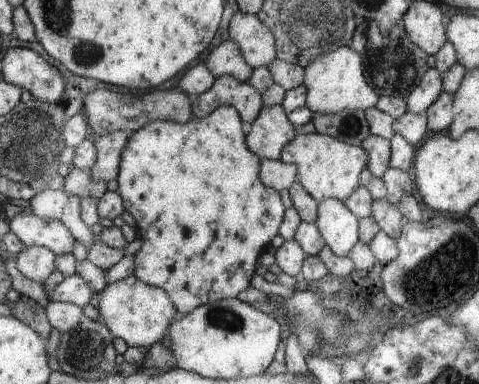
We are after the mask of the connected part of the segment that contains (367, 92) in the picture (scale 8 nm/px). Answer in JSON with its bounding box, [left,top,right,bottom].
[304,45,379,114]

